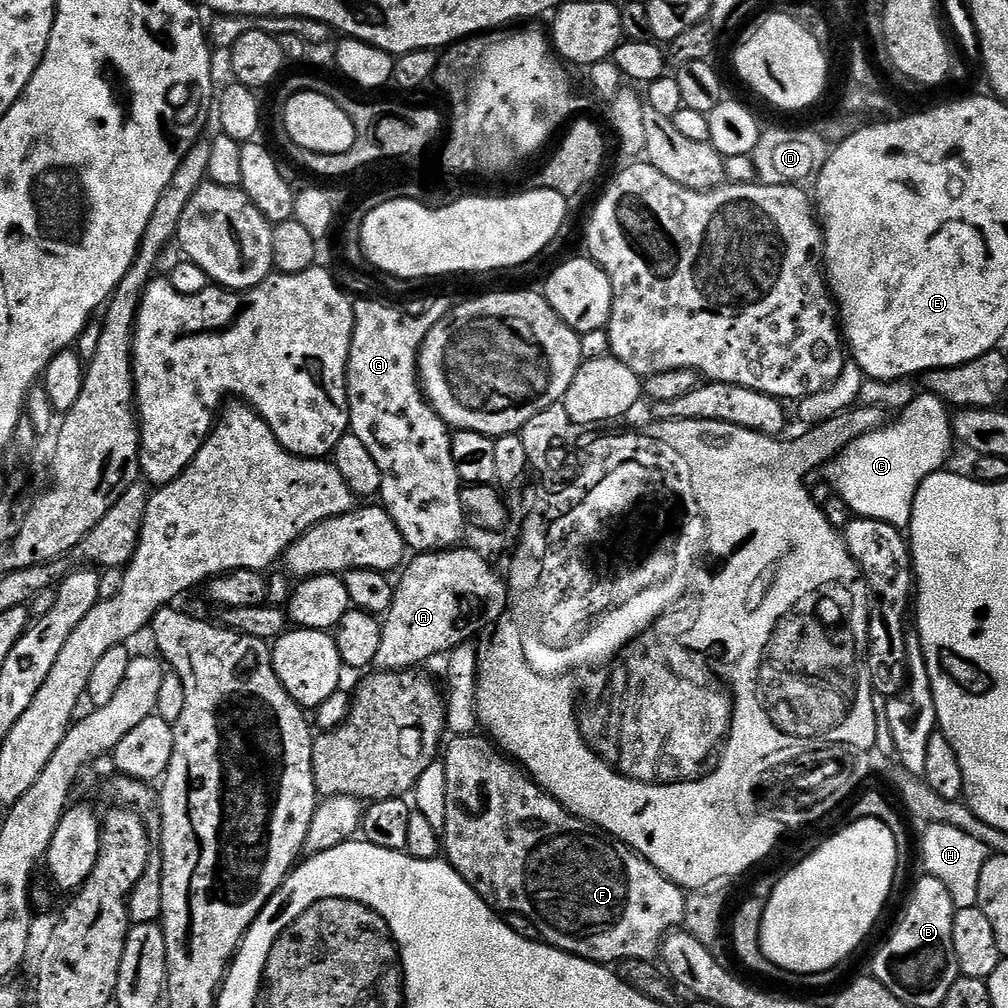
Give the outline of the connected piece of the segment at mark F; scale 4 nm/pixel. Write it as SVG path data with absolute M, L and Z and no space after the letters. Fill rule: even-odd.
M473 734L449 739L442 757L446 766L446 824L445 832L442 835L442 852L448 863L451 864L452 869L489 906L504 914L517 912L526 918L530 918L530 922L534 922L534 926L538 926L540 940L543 943L558 949L560 952L569 952L571 956L591 960L593 964L616 966L619 965L621 960L655 961L661 955L664 937L669 932L679 929L684 923L684 911L686 910L684 889L679 888L674 882L670 882L670 878L662 875L650 862L646 862L646 858L642 858L632 849L627 848L618 838L609 836L602 829L595 828L593 824L588 824L582 818L567 812L549 792L544 791L524 771L517 761L501 752L487 735Z

